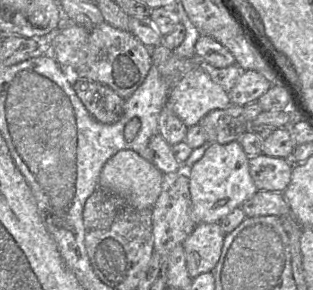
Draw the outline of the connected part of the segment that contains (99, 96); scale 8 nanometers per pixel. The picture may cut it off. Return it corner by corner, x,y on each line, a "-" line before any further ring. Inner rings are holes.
79,79
72,87
89,114
98,122
110,125
122,117
126,99
121,98
107,85

